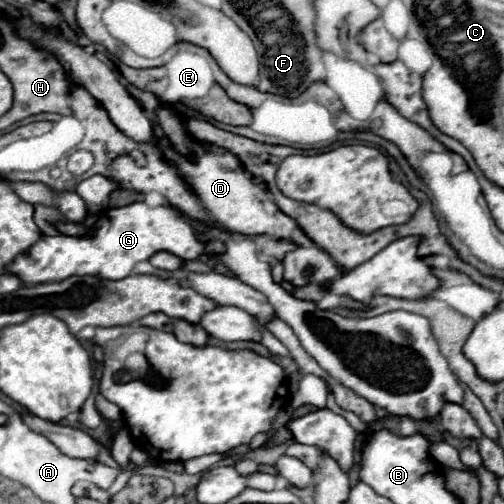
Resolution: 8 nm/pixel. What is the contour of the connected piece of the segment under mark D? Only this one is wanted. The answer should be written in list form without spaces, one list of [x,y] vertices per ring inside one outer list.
[[[208,148],[204,154],[196,154],[196,164],[192,164],[188,158],[178,156],[176,166],[192,178],[194,192],[202,200],[202,204],[212,212],[212,216],[226,226],[228,230],[242,232],[246,236],[258,236],[266,234],[276,240],[286,240],[294,242],[298,246],[306,247],[306,243],[311,243],[304,234],[304,230],[298,226],[298,222],[290,216],[286,216],[270,198],[270,192],[266,190],[266,184],[260,178],[254,178],[248,174],[242,164],[232,156],[230,152],[224,152],[220,148]]]

